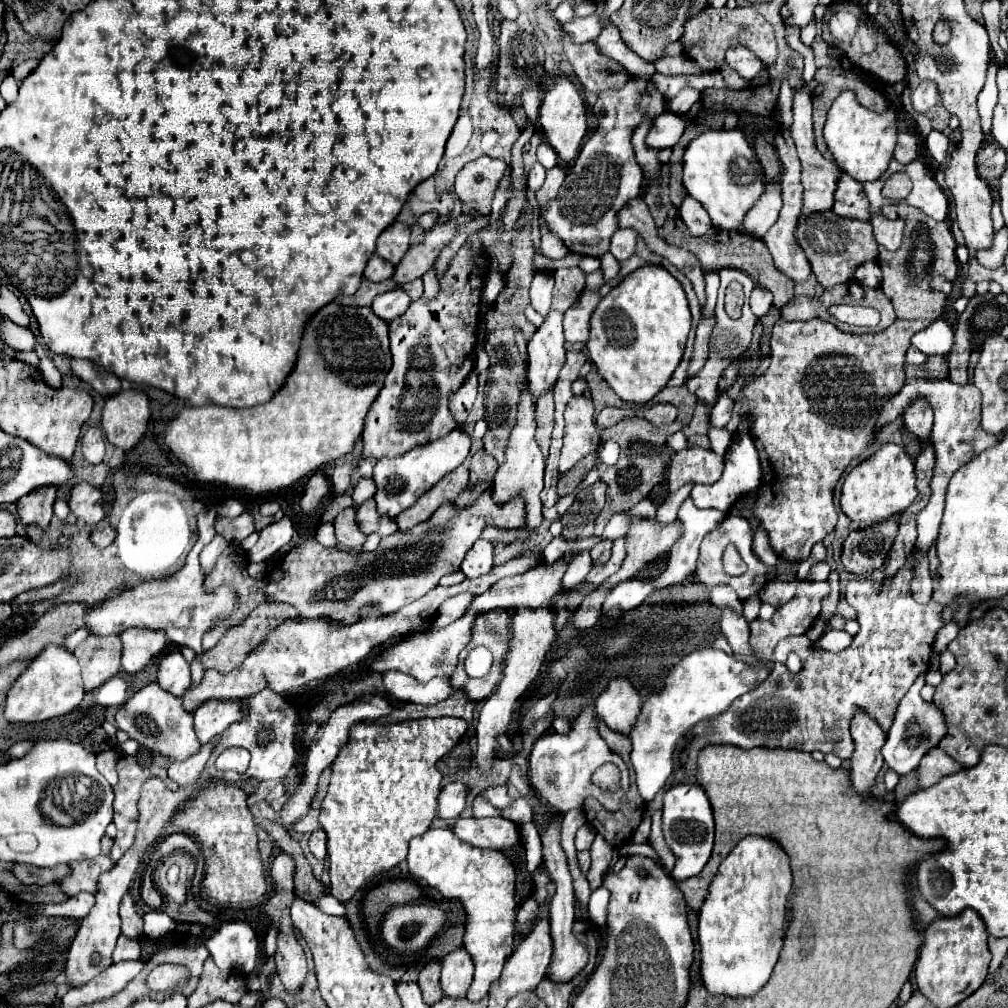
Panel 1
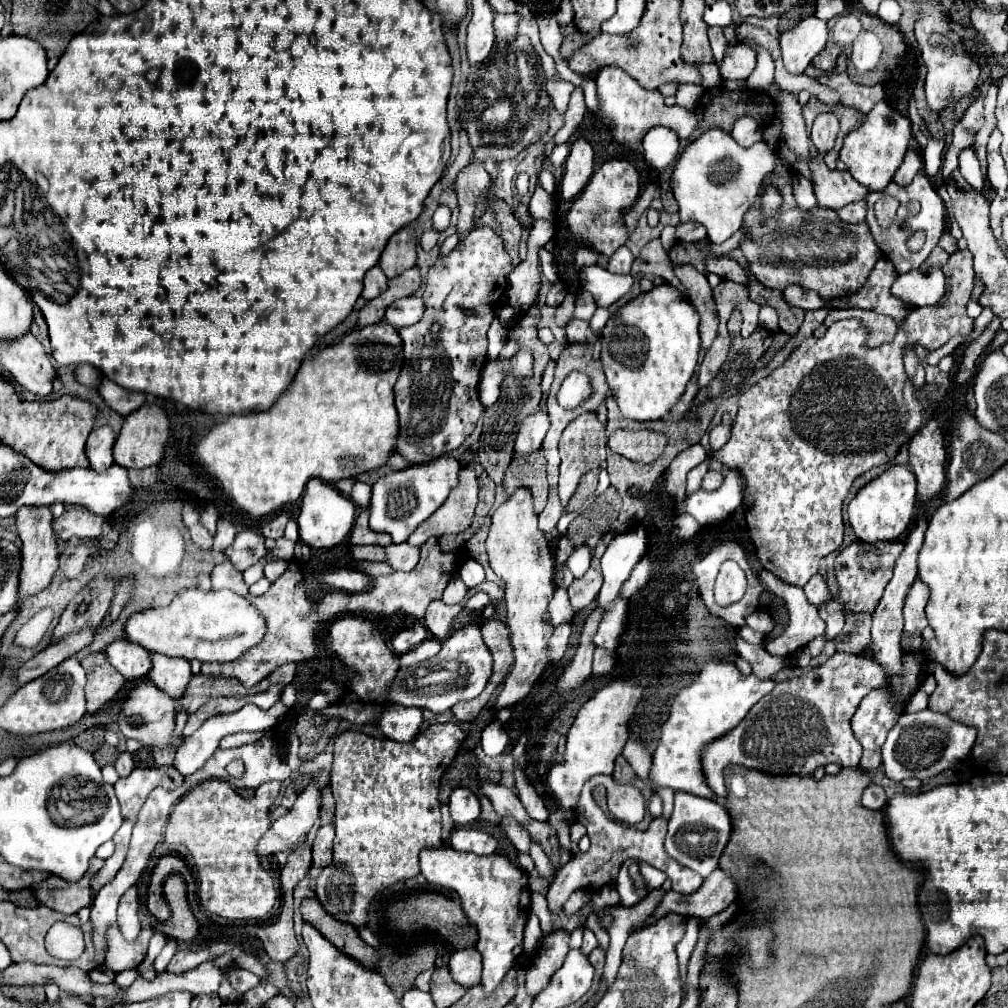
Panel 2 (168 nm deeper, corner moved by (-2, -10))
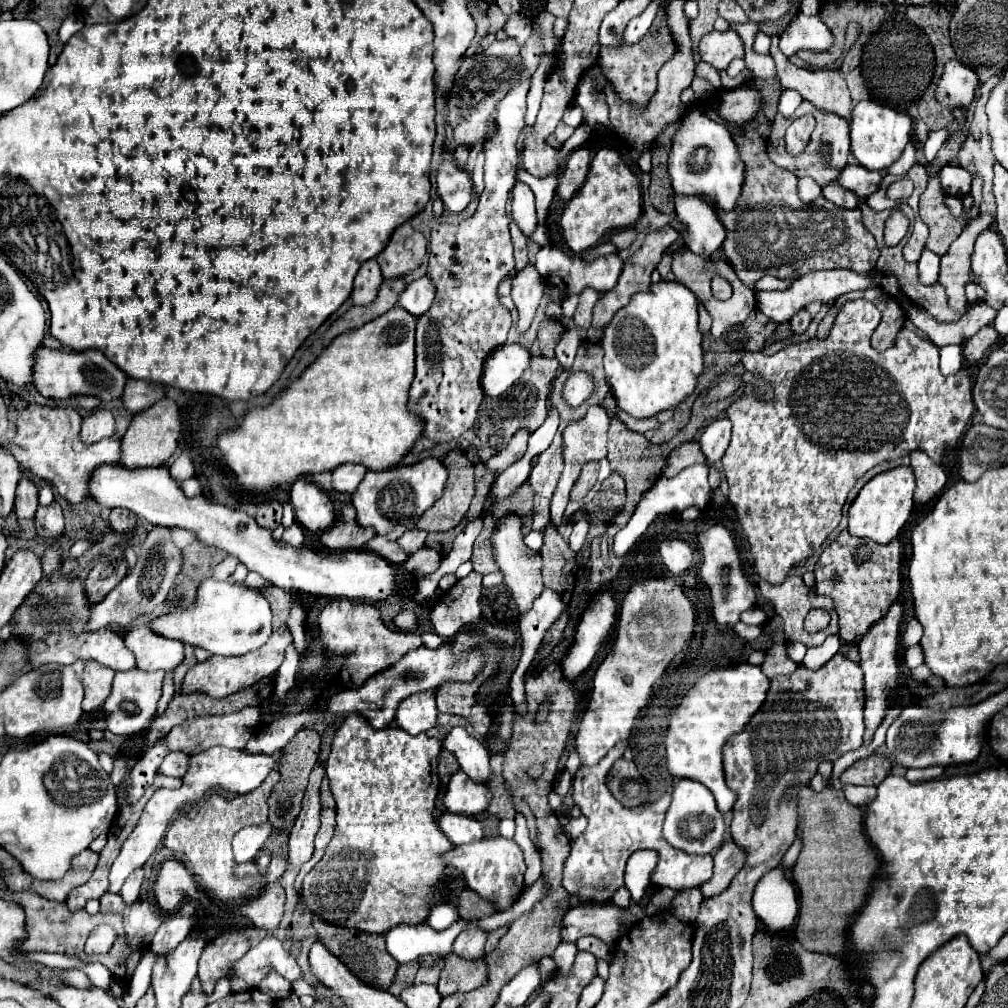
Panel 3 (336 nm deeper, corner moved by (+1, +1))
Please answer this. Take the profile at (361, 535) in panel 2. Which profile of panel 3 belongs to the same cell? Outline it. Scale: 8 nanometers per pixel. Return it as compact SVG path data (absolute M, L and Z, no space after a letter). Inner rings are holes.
M345 502L337 508L335 526L319 534L319 542L329 550L361 550L375 536L371 528L363 528L355 522L355 508Z

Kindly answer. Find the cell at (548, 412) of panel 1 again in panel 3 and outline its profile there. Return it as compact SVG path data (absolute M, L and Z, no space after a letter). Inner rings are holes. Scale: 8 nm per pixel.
M527 482L521 488L517 488L517 492L511 498L507 498L501 504L495 504L495 508L493 508L495 520L499 520L507 514L517 514L521 520L525 520L523 528L521 528L523 536L527 536L531 532L531 522L529 522L529 518L531 518L531 486L527 486Z

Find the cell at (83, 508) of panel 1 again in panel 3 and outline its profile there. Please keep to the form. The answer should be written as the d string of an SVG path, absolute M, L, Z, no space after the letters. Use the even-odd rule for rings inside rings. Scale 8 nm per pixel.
M57 502L49 506L39 506L35 514L35 530L43 538L57 538L65 530L65 518Z

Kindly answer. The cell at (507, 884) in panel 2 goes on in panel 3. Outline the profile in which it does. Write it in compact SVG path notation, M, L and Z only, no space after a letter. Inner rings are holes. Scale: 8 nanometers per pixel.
M503 836L481 838L471 844L455 846L451 852L445 854L445 860L449 866L455 866L465 874L467 886L471 890L475 890L483 898L489 898L493 904L513 904L523 890L525 862L523 852L515 840Z

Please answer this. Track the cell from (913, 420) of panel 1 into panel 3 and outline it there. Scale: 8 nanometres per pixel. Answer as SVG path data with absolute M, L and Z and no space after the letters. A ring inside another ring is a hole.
M923 452L909 454L909 458L911 458L911 468L915 472L915 478L917 478L915 504L921 506L921 504L931 502L935 496L943 492L947 476L945 476L945 470L939 464L933 464L931 458L927 458L927 454Z

